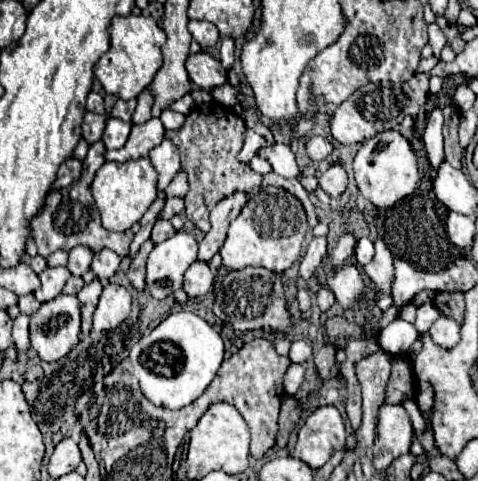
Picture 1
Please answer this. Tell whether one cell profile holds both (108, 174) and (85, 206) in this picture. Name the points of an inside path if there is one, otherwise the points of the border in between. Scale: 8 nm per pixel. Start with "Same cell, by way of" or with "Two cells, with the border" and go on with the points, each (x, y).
Two cells, with the border (106, 162), (95, 173), (95, 178), (91, 183), (91, 193), (99, 210), (103, 227), (109, 231), (116, 232), (131, 229)

